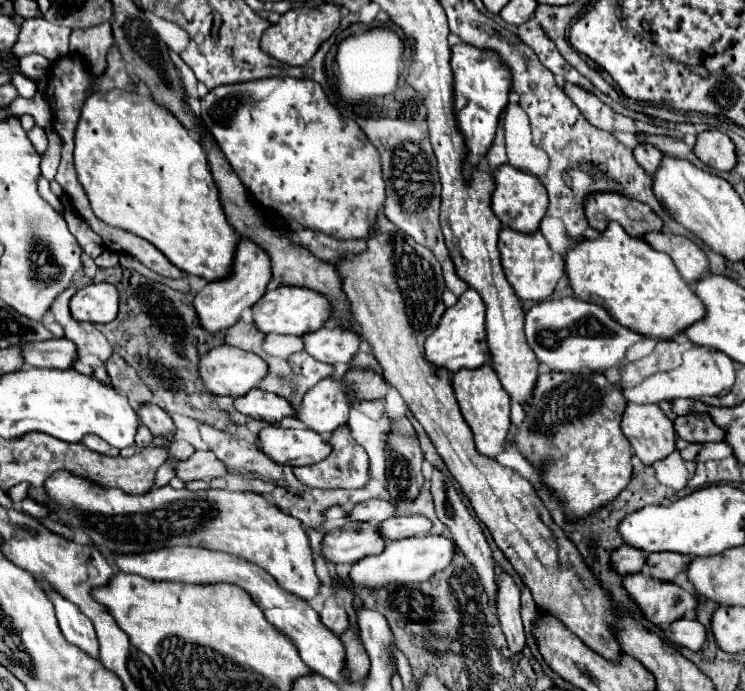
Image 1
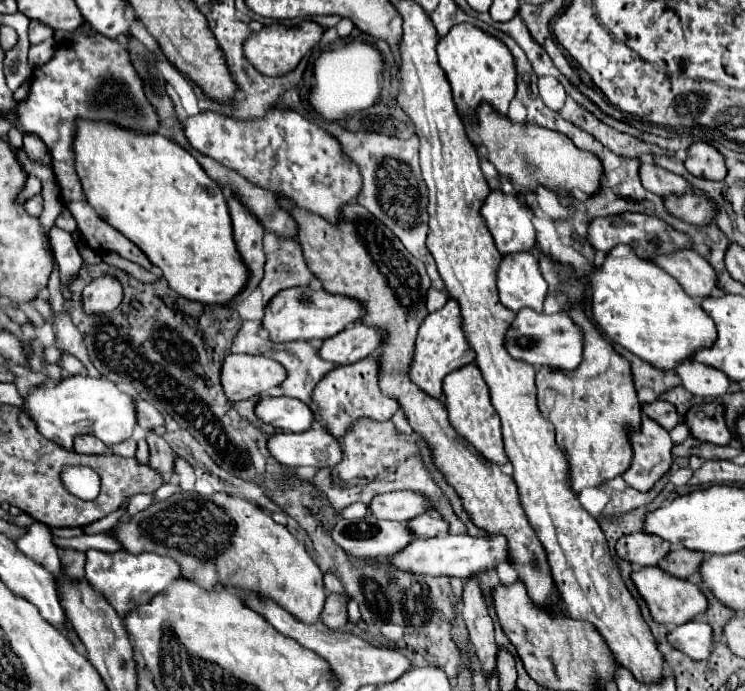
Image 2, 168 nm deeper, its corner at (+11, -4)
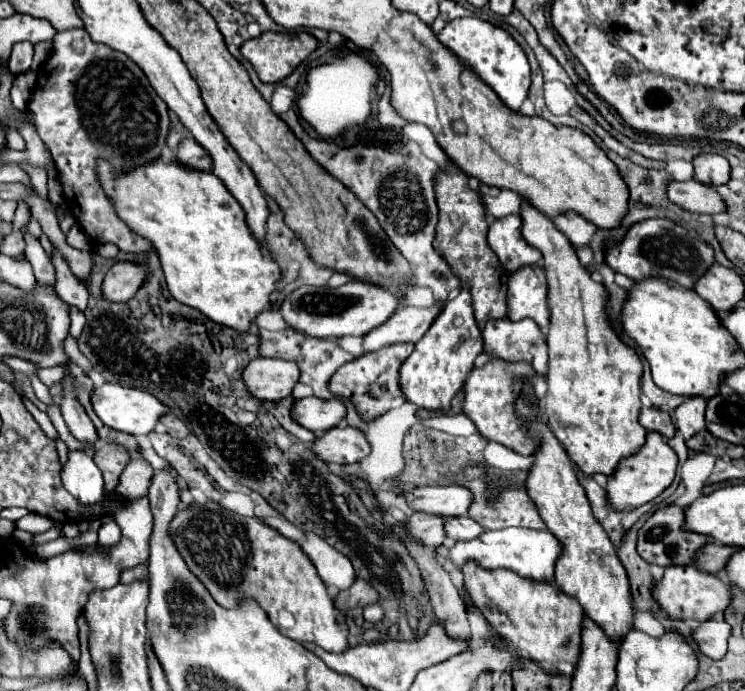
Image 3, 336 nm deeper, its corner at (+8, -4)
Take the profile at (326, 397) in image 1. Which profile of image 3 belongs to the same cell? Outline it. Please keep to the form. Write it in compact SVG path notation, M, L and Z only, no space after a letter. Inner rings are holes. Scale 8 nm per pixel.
M396 343L392 347L382 347L378 351L370 351L370 353L364 353L360 357L352 359L350 363L340 367L332 375L330 391L334 395L342 395L346 399L352 397L358 413L366 421L372 421L372 419L384 415L392 407L400 407L404 403L404 397L398 391L398 371L400 371L400 363L410 355L412 349L414 349L412 343Z

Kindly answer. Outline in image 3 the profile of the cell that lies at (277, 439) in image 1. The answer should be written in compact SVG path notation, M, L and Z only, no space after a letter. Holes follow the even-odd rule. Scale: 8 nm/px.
M332 427L326 435L318 437L312 443L312 451L324 463L340 463L350 465L358 463L370 453L370 445L364 433L356 427Z

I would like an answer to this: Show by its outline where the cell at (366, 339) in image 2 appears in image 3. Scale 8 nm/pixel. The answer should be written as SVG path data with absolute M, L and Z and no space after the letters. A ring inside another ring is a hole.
M436 301L432 307L418 309L418 307L400 307L384 327L376 327L376 331L370 331L364 337L364 351L376 351L380 347L392 345L392 343L416 343L432 325L432 321L442 311L444 303Z

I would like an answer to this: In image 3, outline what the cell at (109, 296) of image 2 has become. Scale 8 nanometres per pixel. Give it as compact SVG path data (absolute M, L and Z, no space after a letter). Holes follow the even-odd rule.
M116 261L104 277L102 295L108 301L128 301L146 283L150 275L148 265L132 261Z

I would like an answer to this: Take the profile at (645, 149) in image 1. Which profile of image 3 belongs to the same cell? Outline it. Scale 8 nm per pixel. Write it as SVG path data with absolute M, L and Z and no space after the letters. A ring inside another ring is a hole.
M694 179L684 181L684 183L672 181L668 185L668 199L672 199L672 203L692 213L716 215L716 213L726 211L726 201L716 193L716 189L702 185Z

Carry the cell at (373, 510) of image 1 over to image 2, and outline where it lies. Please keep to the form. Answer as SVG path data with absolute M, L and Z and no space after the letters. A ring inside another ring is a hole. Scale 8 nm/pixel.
M393 491L373 497L369 503L369 511L377 519L387 521L407 521L413 519L429 509L429 503L423 499L423 495L413 491Z

